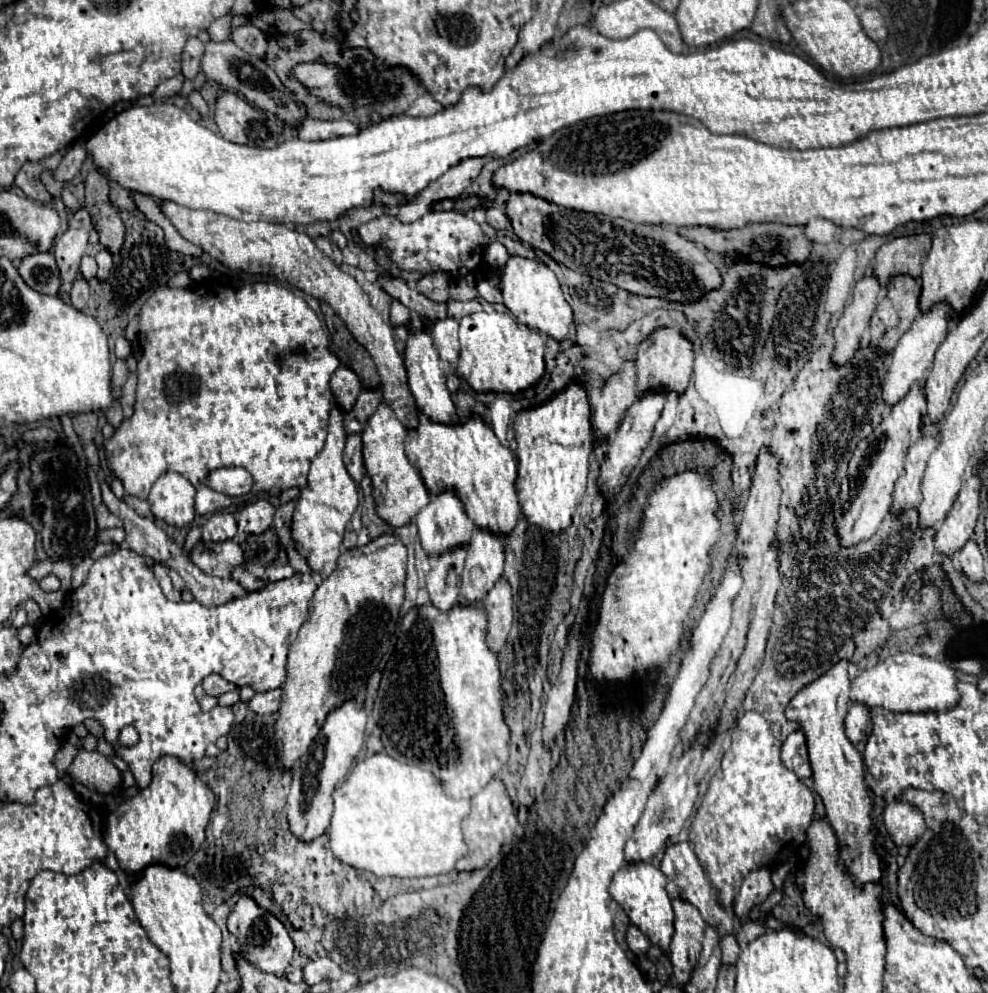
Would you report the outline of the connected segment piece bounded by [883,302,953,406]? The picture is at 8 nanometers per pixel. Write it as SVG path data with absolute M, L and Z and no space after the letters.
M937 302L933 304L927 312L919 314L915 318L915 322L911 324L911 328L901 336L897 348L891 354L891 364L883 382L883 400L887 404L897 404L915 382L925 382L931 366L933 366L933 358L937 352L937 346L945 340L945 334L949 332L949 324L951 324L951 306L947 302Z

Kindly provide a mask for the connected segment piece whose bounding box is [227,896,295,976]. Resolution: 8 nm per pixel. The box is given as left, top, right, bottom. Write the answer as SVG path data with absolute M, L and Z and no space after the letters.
M241 896L239 902L235 904L235 910L229 914L227 928L237 938L241 952L245 954L245 958L249 958L249 962L253 962L253 966L275 976L285 976L285 970L293 958L295 948L285 926L273 914L261 910L251 898Z

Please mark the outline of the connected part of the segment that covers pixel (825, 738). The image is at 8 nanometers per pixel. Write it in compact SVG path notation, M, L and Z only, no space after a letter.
M847 660L837 662L821 678L809 682L801 688L789 702L785 716L791 722L797 722L807 738L809 760L813 768L813 788L823 798L827 818L843 842L841 860L849 868L857 884L873 882L881 878L881 856L873 846L871 832L871 808L873 796L869 786L863 780L863 760L855 746L847 740L843 732L843 720L849 710L849 674Z

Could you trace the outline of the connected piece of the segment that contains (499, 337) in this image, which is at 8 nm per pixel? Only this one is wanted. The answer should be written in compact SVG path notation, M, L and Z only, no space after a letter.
M479 298L472 300L481 304L481 310L457 320L460 342L457 374L479 392L517 392L535 384L545 372L545 342L541 340L539 332L519 324L509 314L493 314L492 322L492 305Z

